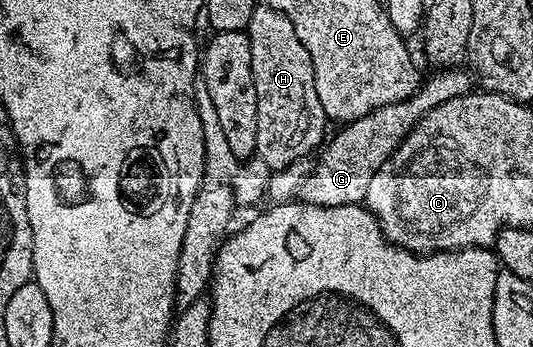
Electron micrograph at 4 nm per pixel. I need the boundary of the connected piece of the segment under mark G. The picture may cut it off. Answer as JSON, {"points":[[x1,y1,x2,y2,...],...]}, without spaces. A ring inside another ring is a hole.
{"points":[[438,68,430,77,428,74,422,80,421,88,406,101,372,109,369,116,342,124,338,128,341,130,334,135,333,142,331,137,328,144,320,150,322,153,317,165,315,161,309,174,303,179,300,200,306,205,319,207,362,204,367,195,367,187,371,187,371,178,375,176,375,171,379,171,379,167,387,163,389,156,401,146,401,140,413,130,415,123,419,123,419,119,423,119,423,115,427,115,431,107,439,107,439,103,447,103,447,99,462,97,470,92,469,81,471,82,470,74,464,68]]}

